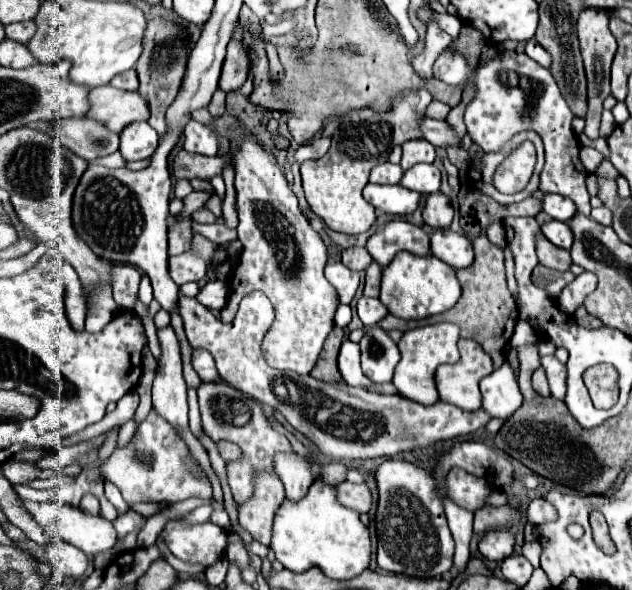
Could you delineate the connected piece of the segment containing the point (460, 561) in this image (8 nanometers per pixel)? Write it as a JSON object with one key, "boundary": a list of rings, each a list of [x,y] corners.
{"boundary":[[[445,498],[445,514],[447,514],[449,530],[457,544],[453,566],[457,568],[457,572],[463,572],[469,562],[469,540],[473,536],[473,514],[459,508],[457,504],[453,504],[447,498]]]}

